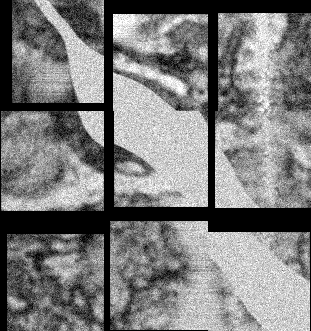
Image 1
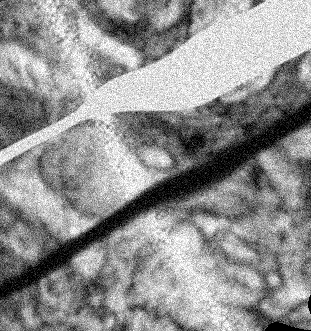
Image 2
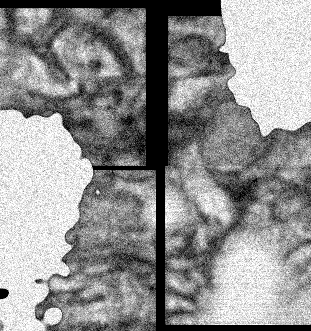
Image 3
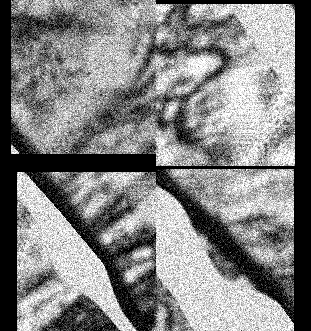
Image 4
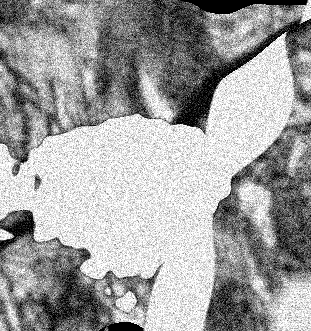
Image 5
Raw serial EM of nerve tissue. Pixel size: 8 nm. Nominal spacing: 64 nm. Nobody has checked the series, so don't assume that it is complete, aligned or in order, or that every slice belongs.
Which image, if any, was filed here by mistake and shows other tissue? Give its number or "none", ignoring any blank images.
4

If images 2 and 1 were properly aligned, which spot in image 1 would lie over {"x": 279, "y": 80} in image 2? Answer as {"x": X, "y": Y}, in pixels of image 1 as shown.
{"x": 287, "y": 48}

